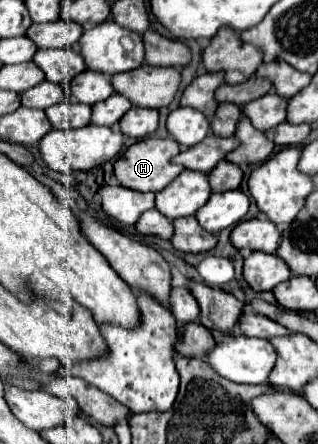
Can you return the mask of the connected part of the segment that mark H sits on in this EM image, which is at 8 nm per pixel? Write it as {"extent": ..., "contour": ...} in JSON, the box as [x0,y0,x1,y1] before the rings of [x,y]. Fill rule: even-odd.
{"extent":[114,137,184,193],"contour":[[[174,137],[142,139],[142,141],[130,145],[126,149],[126,153],[114,163],[114,175],[116,175],[116,179],[120,181],[122,187],[128,187],[128,189],[134,189],[134,191],[142,191],[142,193],[146,193],[146,191],[158,193],[174,177],[178,177],[184,171],[182,165],[174,165],[172,163],[172,157],[178,155],[178,153],[180,153],[180,143]]]}

